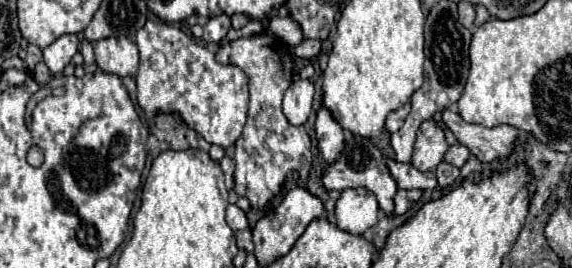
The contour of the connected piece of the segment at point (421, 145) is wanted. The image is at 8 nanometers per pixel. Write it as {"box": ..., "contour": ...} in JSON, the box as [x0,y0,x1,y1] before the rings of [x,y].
{"box":[411,120,449,172],"contour":[[[427,120],[421,124],[421,128],[417,132],[411,166],[415,166],[421,172],[435,170],[437,164],[443,160],[447,148],[449,148],[449,144],[445,142],[443,128],[439,128],[435,120]]]}

